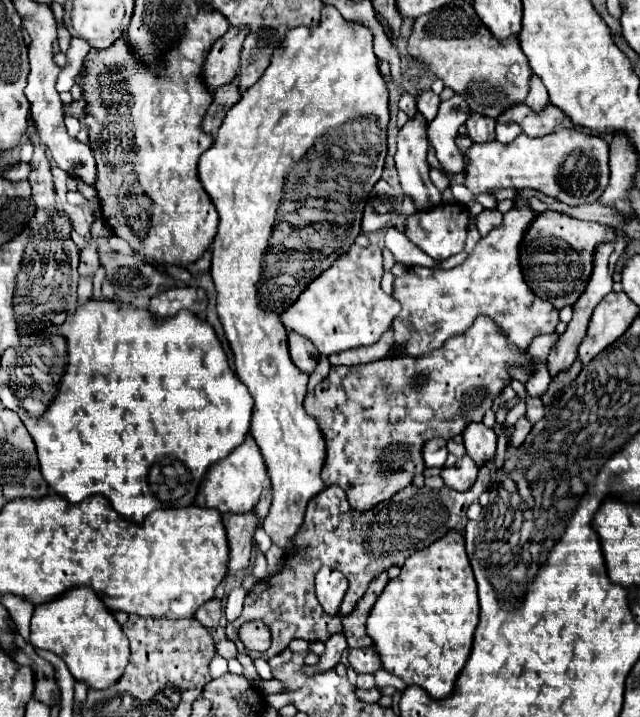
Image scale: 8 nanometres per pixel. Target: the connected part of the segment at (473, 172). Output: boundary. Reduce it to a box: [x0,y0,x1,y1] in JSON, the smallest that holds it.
[466,129,608,205]

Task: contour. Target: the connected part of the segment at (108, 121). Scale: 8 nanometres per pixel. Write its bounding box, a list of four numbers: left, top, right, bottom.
[84,3,226,267]

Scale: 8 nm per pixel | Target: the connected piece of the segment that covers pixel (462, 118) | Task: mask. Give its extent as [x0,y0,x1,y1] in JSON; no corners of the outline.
[428,93,470,173]

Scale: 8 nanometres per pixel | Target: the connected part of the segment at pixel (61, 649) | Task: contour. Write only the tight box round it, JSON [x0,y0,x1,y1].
[30,587,130,689]

